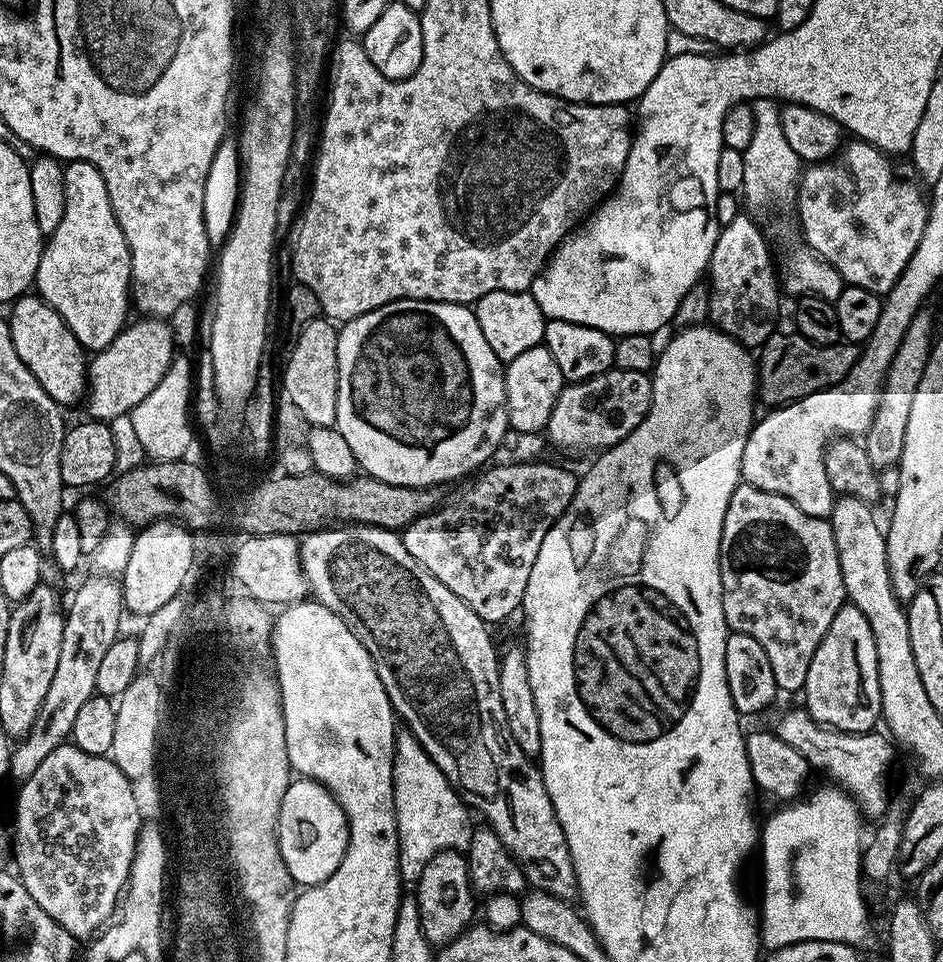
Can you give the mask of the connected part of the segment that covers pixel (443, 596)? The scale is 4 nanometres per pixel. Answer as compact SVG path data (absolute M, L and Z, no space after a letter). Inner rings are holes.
M368 524L325 526L307 533L299 543L301 569L308 580L309 593L314 597L315 603L326 606L335 616L342 618L342 622L346 622L346 626L355 634L358 642L362 642L362 646L366 646L366 650L378 670L378 678L382 678L382 686L390 698L392 711L402 721L403 727L416 735L418 742L426 750L426 754L430 754L430 758L438 766L438 770L442 770L442 774L446 774L446 778L450 783L455 784L461 793L467 794L469 792L470 795L484 800L480 804L481 810L484 811L485 818L483 819L501 840L505 850L513 859L519 861L520 869L524 871L525 881L533 889L556 895L562 900L575 901L578 893L574 862L570 858L570 850L566 846L566 834L562 834L558 814L550 802L550 794L546 794L544 775L541 774L537 761L533 757L522 754L518 742L514 742L514 734L510 734L510 726L506 726L506 710L502 710L502 690L498 690L500 656L498 655L498 648L496 652L495 646L492 645L492 636L488 633L491 632L489 625L485 624L482 618L478 618L478 614L474 614L474 610L470 610L470 606L466 606L466 602L462 602L462 598L458 598L458 594L446 590L446 586L442 586L442 582L438 582L438 578L434 578L420 565L418 558L414 558L414 554L410 554L410 550L406 550L399 531L390 528L371 528Z

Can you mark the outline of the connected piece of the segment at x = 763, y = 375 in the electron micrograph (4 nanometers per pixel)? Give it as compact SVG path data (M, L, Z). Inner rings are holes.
M777 330L773 332L772 337L759 349L756 383L758 385L759 403L768 404L764 406L789 404L795 400L806 398L806 394L814 394L818 390L829 388L838 382L842 382L848 377L854 362L860 356L860 348L857 345L847 342L815 344L812 340L807 340L804 336L801 336L799 331L791 331L783 332L783 330Z

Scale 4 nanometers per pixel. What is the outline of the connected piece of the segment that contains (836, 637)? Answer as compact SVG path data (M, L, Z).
M845 602L838 614L834 614L830 630L826 630L818 650L814 650L814 658L810 662L810 670L802 689L803 696L802 704L809 714L820 724L837 728L839 732L871 732L881 723L878 650L874 650L874 634L870 634L870 622L866 622L866 614L862 614L862 610L850 602Z

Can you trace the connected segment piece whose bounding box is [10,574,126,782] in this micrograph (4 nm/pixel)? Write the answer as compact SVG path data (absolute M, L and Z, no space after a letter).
M93 575L89 580L81 582L80 589L72 596L72 605L67 605L62 630L62 651L58 653L58 670L54 670L50 690L46 690L42 710L38 710L38 718L34 718L30 734L12 749L10 772L13 777L17 776L17 781L28 780L30 774L34 774L38 766L42 766L46 754L50 754L50 750L71 737L78 710L82 710L82 705L91 696L97 695L96 683L102 658L106 655L106 650L114 646L116 637L121 635L120 619L126 616L121 581L111 575Z

